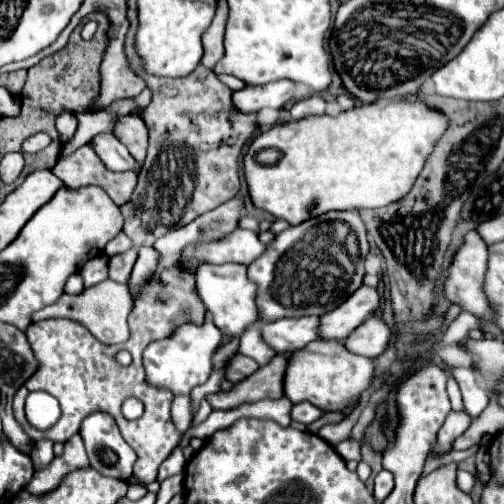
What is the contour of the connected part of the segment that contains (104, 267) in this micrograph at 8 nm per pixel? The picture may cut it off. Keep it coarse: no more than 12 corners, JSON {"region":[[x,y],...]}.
{"region":[[110,256],[84,264],[80,274],[86,288],[108,278]]}

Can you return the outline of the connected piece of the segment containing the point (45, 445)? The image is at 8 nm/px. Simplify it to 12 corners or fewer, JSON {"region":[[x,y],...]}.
{"region":[[38,442],[31,452],[34,466],[46,466],[54,458],[54,442]]}

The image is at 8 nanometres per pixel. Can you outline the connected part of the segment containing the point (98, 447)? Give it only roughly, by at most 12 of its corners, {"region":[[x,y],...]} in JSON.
{"region":[[88,416],[80,436],[94,470],[132,478],[136,452],[110,416]]}

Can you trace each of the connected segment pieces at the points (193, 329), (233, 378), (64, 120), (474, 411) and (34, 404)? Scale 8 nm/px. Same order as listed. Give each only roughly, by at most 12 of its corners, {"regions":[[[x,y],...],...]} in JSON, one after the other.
{"regions":[[[206,320],[146,346],[148,382],[174,396],[208,380],[222,332]],[[244,354],[226,366],[232,384],[242,382],[258,370],[258,364]],[[60,116],[60,140],[63,143],[74,136],[75,116]],[[452,368],[470,418],[488,406],[488,392],[470,368]],[[48,392],[26,398],[26,418],[38,430],[60,418],[60,406]]]}

